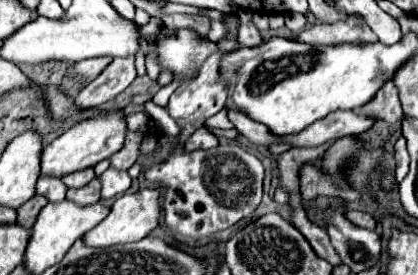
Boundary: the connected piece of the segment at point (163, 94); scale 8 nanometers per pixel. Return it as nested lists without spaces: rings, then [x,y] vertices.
[[[175,78],[169,86],[165,86],[165,88],[161,88],[155,96],[153,96],[153,102],[155,104],[159,104],[159,106],[165,106],[167,104],[167,100],[169,100],[169,96],[175,92],[175,88],[181,84],[181,80],[179,78]]]

